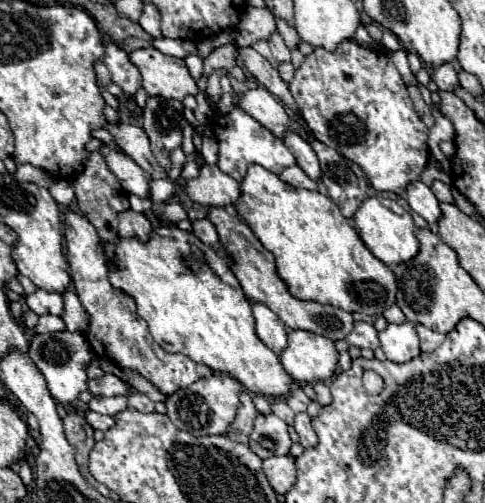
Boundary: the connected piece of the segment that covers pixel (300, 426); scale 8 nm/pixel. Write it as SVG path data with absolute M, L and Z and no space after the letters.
M300 412L300 414L296 414L296 418L294 418L294 430L298 432L298 436L300 436L300 444L302 444L304 448L312 448L312 446L316 446L318 438L316 438L316 432L314 432L314 428L312 428L312 424L310 424L310 416L308 416L308 412Z

